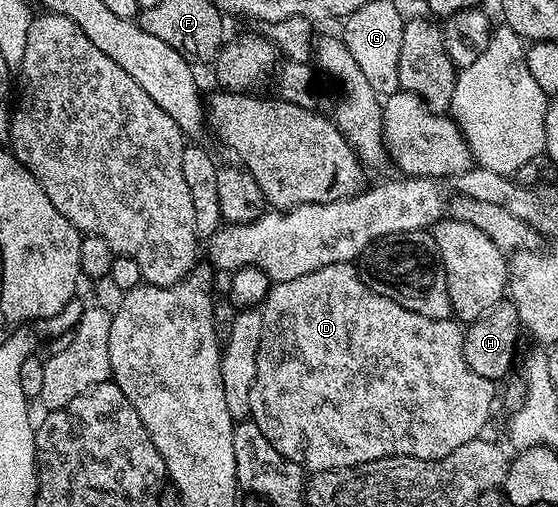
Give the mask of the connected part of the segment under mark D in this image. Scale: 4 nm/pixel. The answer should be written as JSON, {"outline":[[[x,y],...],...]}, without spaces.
{"outline":[[[336,263],[323,269],[315,269],[315,273],[307,273],[307,277],[295,277],[295,281],[273,283],[265,295],[263,304],[263,337],[257,354],[257,372],[255,385],[251,389],[251,409],[249,419],[259,425],[259,433],[271,441],[271,445],[285,459],[295,461],[306,472],[338,471],[344,467],[358,467],[371,461],[390,459],[396,455],[406,455],[416,459],[442,459],[459,445],[467,445],[467,441],[478,438],[493,411],[494,380],[479,377],[471,365],[467,365],[467,357],[463,357],[463,341],[465,332],[460,322],[448,319],[432,319],[423,317],[423,313],[411,313],[411,309],[403,309],[395,300],[385,295],[376,295],[361,280],[358,268],[353,263]]]}

